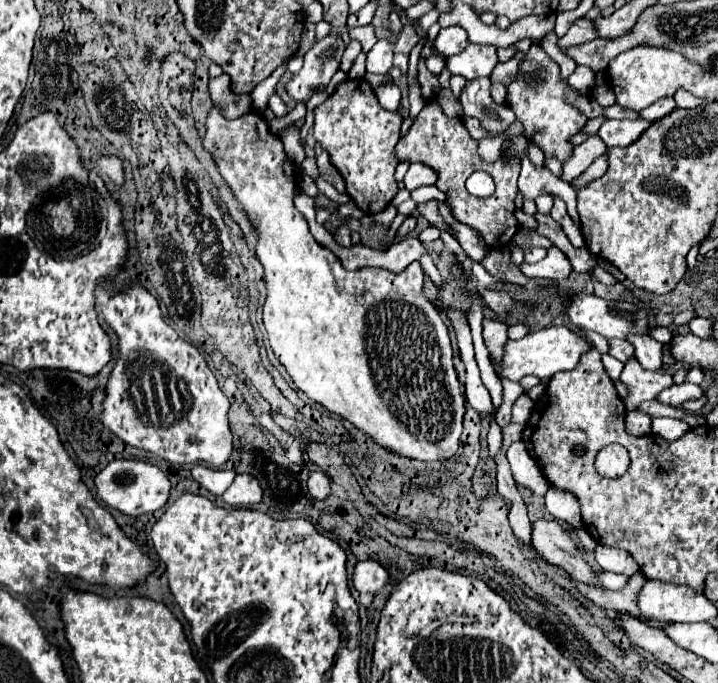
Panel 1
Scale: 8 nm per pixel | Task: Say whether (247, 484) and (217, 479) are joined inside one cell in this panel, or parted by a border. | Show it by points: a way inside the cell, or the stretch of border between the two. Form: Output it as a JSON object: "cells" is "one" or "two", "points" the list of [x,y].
{"cells":"two","points":[[221,496],[231,486],[231,483],[233,483],[233,481],[235,480],[236,474]]}

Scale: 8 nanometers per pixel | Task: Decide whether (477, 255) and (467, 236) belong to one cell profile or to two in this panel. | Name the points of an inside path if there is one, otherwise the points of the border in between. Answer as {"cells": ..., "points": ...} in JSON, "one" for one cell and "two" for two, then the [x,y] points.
{"cells":"one","points":[[476,254]]}

